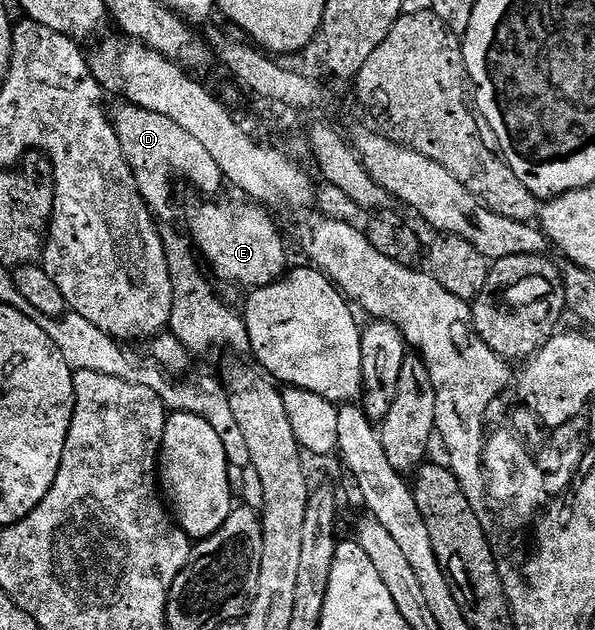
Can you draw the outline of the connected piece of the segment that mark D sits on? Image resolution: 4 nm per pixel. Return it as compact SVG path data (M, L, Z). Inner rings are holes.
M121 102L118 105L117 109L112 109L111 119L115 134L119 138L119 146L123 146L123 154L135 174L135 182L139 186L139 194L143 194L147 206L158 217L169 216L173 212L173 175L176 172L183 179L190 180L199 191L206 192L209 195L206 197L216 197L213 195L220 190L221 184L224 185L226 183L226 178L215 163L215 158L211 158L211 154L207 154L207 149L203 147L203 142L198 142L193 135L187 134L187 130L183 130L183 126L179 126L179 122L173 122L171 118L167 118L163 114L152 112L147 108L141 108L137 104L128 102Z

